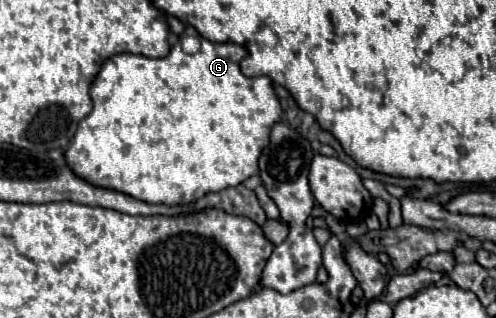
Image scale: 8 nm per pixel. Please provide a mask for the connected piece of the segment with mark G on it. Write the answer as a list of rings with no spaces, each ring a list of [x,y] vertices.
[[[186,25],[184,33],[194,33],[194,37],[200,41],[200,51],[194,55],[188,55],[182,51],[182,47],[176,43],[170,53],[162,59],[150,59],[144,55],[132,55],[132,53],[118,53],[114,57],[110,57],[98,77],[94,79],[92,87],[90,87],[90,97],[94,103],[94,109],[88,117],[84,117],[78,123],[78,131],[74,135],[74,139],[70,141],[68,149],[66,149],[66,159],[68,165],[72,167],[72,171],[76,175],[80,175],[82,179],[98,185],[98,187],[108,187],[108,189],[116,189],[122,191],[134,199],[146,201],[146,203],[164,203],[164,205],[188,205],[194,203],[198,199],[202,199],[206,193],[212,191],[222,191],[226,187],[234,187],[244,183],[248,177],[258,175],[258,157],[262,153],[262,149],[266,147],[266,141],[270,141],[270,129],[274,127],[274,121],[282,119],[282,107],[280,101],[274,93],[272,87],[272,79],[270,77],[246,77],[240,71],[240,61],[248,55],[248,51],[242,45],[236,43],[212,43],[208,39],[204,39],[194,27]]]

